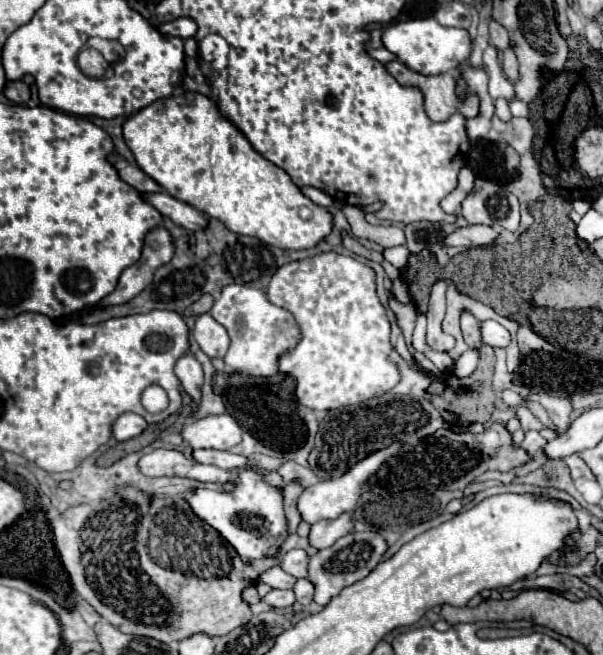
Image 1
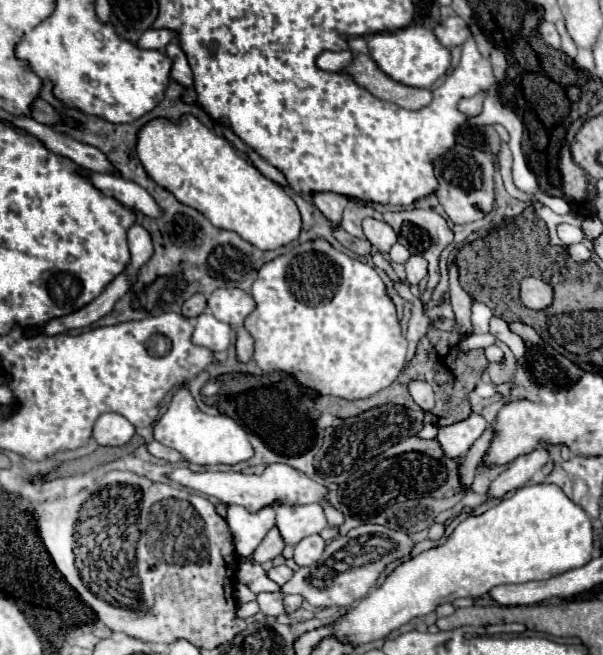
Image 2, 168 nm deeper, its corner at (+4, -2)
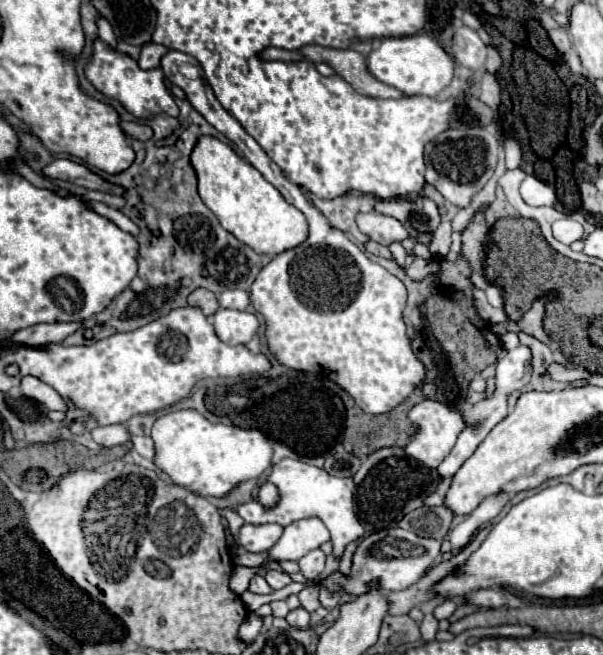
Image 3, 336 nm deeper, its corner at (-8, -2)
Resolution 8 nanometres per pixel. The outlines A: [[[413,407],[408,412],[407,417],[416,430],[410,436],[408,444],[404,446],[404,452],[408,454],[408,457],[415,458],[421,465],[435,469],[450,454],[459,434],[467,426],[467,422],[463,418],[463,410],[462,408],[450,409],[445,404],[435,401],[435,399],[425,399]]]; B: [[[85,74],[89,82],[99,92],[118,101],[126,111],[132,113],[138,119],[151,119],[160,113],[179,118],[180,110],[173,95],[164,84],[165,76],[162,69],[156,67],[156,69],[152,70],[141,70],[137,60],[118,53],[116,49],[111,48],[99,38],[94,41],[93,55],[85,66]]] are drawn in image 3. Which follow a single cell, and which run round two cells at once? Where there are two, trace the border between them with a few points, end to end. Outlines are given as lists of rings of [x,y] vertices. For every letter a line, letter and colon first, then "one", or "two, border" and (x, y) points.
A: one
B: one

